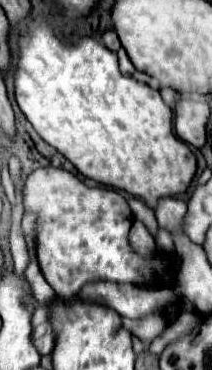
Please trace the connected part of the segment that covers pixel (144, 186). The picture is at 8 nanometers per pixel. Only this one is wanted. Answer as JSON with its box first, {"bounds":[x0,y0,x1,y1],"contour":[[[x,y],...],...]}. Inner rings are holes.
{"bounds":[16,20,196,208],"contour":[[[32,20],[30,22],[30,28],[26,34],[20,36],[20,60],[18,60],[18,72],[16,72],[16,100],[18,100],[18,106],[20,110],[24,112],[24,116],[28,118],[28,122],[34,126],[34,130],[42,136],[42,140],[46,140],[50,146],[54,146],[62,156],[66,156],[74,166],[76,170],[86,176],[86,178],[92,178],[104,186],[112,186],[112,188],[118,188],[118,190],[124,190],[128,192],[130,196],[136,196],[140,198],[148,208],[156,208],[158,206],[158,200],[160,198],[168,198],[168,196],[178,196],[178,194],[184,194],[192,180],[194,180],[194,174],[196,174],[196,156],[192,154],[192,150],[188,148],[188,144],[184,144],[180,138],[174,136],[172,132],[172,110],[164,104],[162,96],[158,90],[150,88],[148,84],[142,84],[142,82],[136,82],[134,78],[128,78],[128,76],[122,76],[120,74],[120,68],[118,68],[118,56],[114,52],[110,52],[104,44],[96,42],[94,38],[72,38],[72,40],[66,40],[62,38],[58,32],[54,32],[44,20]]]}

